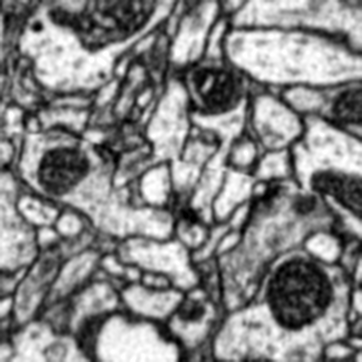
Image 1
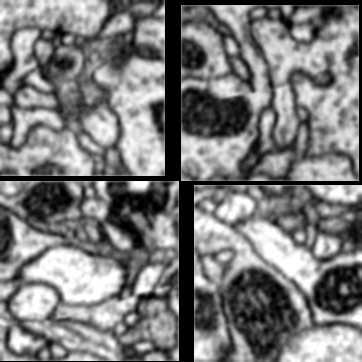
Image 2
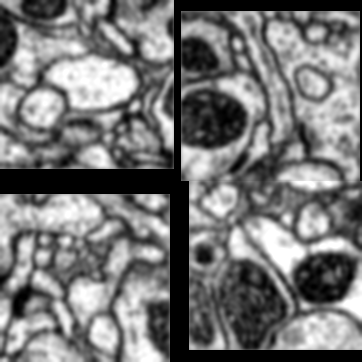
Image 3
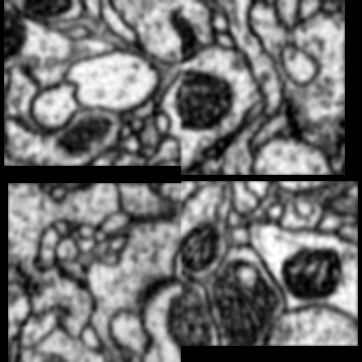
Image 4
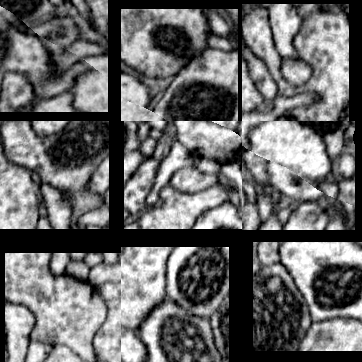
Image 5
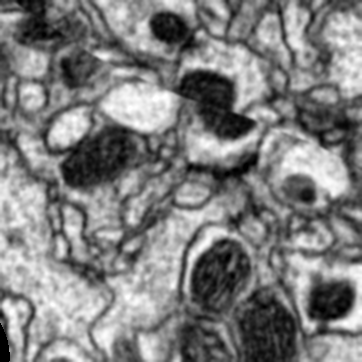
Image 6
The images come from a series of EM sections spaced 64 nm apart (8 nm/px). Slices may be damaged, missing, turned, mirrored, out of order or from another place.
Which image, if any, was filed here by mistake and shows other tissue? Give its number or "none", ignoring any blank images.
1

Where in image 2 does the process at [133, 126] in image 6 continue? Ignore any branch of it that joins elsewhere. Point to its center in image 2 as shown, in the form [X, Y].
[80, 279]

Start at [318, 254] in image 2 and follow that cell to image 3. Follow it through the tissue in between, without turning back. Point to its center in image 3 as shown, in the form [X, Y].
[313, 223]

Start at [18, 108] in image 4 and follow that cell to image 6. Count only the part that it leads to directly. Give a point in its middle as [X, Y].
[32, 93]

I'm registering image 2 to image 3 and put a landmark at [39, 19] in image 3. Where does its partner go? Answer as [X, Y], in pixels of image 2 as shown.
[33, 214]

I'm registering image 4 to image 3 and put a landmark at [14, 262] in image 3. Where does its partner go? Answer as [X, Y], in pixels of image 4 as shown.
[32, 251]

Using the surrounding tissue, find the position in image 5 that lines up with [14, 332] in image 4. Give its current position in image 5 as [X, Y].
[21, 347]

